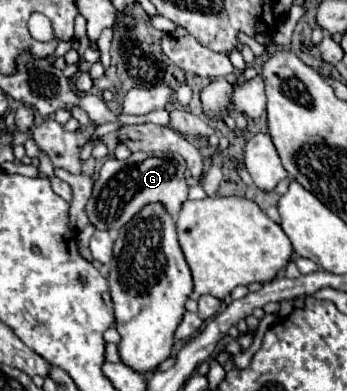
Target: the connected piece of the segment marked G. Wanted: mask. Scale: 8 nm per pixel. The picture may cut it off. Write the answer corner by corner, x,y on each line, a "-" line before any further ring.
135,152
129,160
109,158
105,160
99,178
93,186
93,194
85,206
89,222
97,230
119,230
123,228
135,214
139,214
147,204
159,202
165,212
177,218
181,204
187,200
187,182
185,182
185,162
179,154
163,152
163,154
143,154

